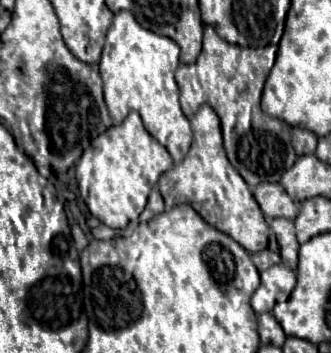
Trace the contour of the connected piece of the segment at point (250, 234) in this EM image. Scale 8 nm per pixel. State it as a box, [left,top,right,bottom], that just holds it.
[158,104,270,254]

